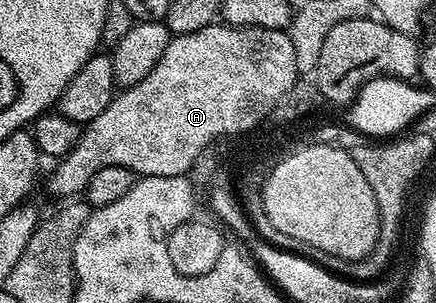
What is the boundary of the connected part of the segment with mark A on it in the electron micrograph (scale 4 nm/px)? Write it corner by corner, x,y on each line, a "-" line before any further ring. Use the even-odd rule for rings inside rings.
212,24
197,32
176,34
165,48
165,56
157,60
145,80
120,89
109,108
80,129
75,147
54,163
55,171
47,178
47,190
53,197
63,198
59,200
74,199
86,191
89,176
93,176
97,168
109,168
113,164
121,164
121,168
129,168
136,176
145,178
186,175
194,164
195,150
199,150
211,134
251,126
263,110
270,108
271,102
281,100
300,78
290,33
256,26

